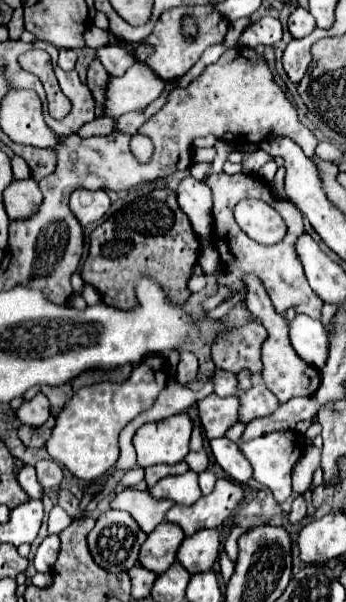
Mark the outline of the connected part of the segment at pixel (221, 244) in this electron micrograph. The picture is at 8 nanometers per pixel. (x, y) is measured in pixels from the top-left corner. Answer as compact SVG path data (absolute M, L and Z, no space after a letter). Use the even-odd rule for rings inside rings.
M244 173L210 175L206 179L206 185L212 189L212 199L214 199L214 205L212 205L212 217L214 217L214 233L212 235L214 237L212 237L212 243L218 249L220 263L224 267L222 275L218 275L218 287L228 287L230 297L234 297L236 293L246 289L244 277L256 275L262 281L262 285L264 285L264 289L266 289L270 301L278 313L286 313L290 307L294 307L296 313L300 313L300 315L320 319L322 301L318 301L318 297L314 297L314 291L310 289L310 285L306 281L300 257L296 255L296 241L304 233L304 225L302 225L302 215L298 215L294 205L288 201L278 201L266 181L260 181L256 177L248 177ZM246 197L256 197L256 199L266 201L284 217L284 221L288 225L288 233L286 233L282 243L276 243L272 247L260 245L260 243L252 241L238 227L238 223L234 221L234 207L238 205L238 201L242 201Z

